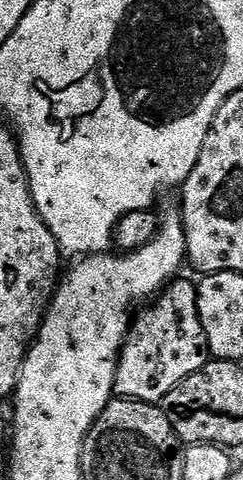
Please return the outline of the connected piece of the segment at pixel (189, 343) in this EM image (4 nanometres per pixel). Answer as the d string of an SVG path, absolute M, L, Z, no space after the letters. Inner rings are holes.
M176 280L150 305L134 315L127 338L123 341L123 351L119 354L119 367L115 377L115 394L118 397L131 398L134 402L162 403L163 398L169 396L169 392L173 392L177 384L181 384L181 380L193 376L193 372L200 370L209 361L205 328L201 328L201 316L197 308L198 295L199 291L194 281L191 283Z

